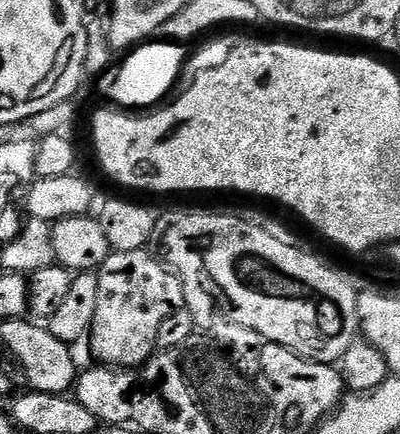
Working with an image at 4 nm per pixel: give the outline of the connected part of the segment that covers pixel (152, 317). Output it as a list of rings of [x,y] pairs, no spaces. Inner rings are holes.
[[[147,249],[112,251],[97,270],[97,315],[93,315],[89,342],[100,366],[126,371],[150,361],[157,352],[157,331],[161,331],[161,323],[184,308],[185,291],[179,274],[159,261]]]

